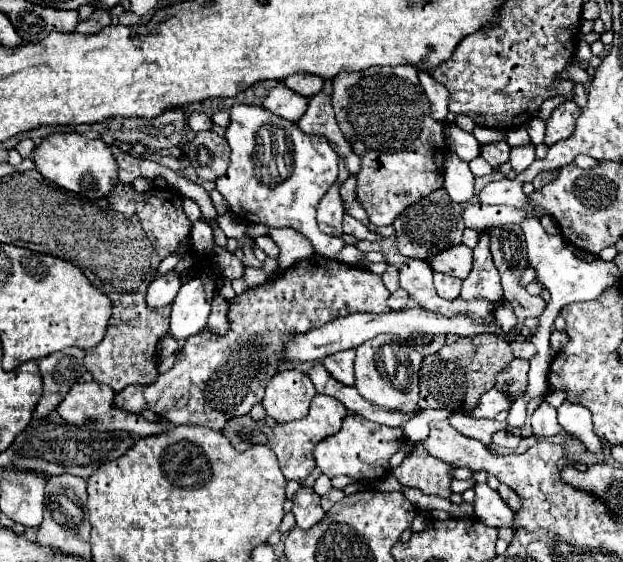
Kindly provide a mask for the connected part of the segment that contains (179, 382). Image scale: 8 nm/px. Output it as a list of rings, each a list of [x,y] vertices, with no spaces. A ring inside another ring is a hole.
[[[313,255],[285,269],[275,281],[237,295],[229,307],[231,329],[225,337],[213,343],[209,331],[203,329],[201,335],[185,341],[171,371],[157,377],[151,385],[127,385],[115,395],[113,403],[131,413],[151,409],[177,425],[221,429],[227,419],[247,415],[263,399],[265,385],[281,365],[277,363],[277,347],[281,347],[281,335],[285,331],[311,331],[357,311],[387,313],[387,299],[389,291],[381,275]]]

